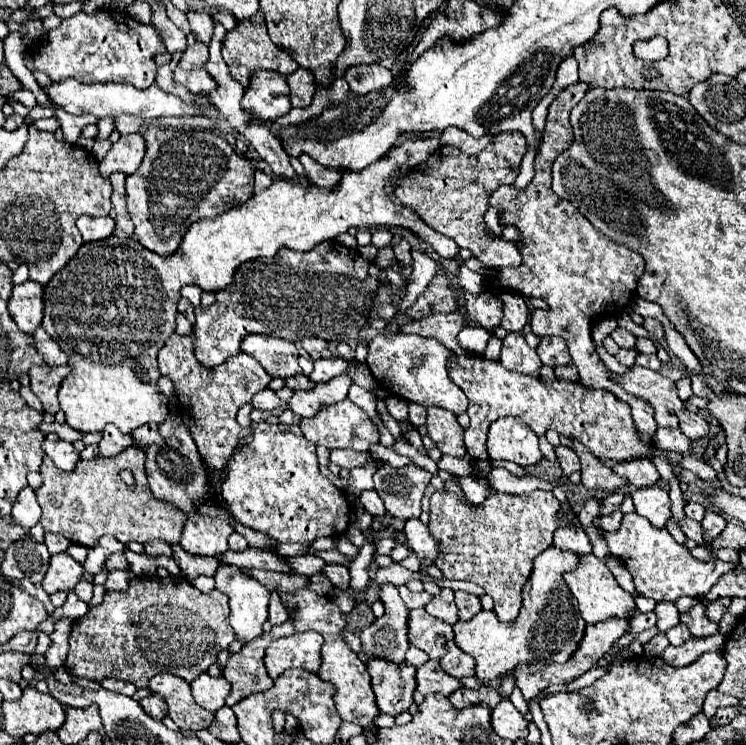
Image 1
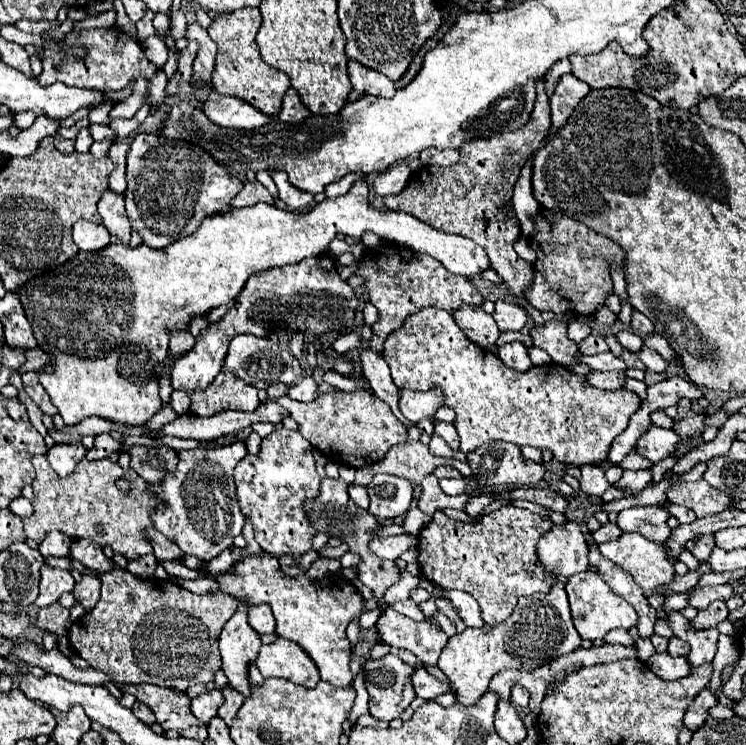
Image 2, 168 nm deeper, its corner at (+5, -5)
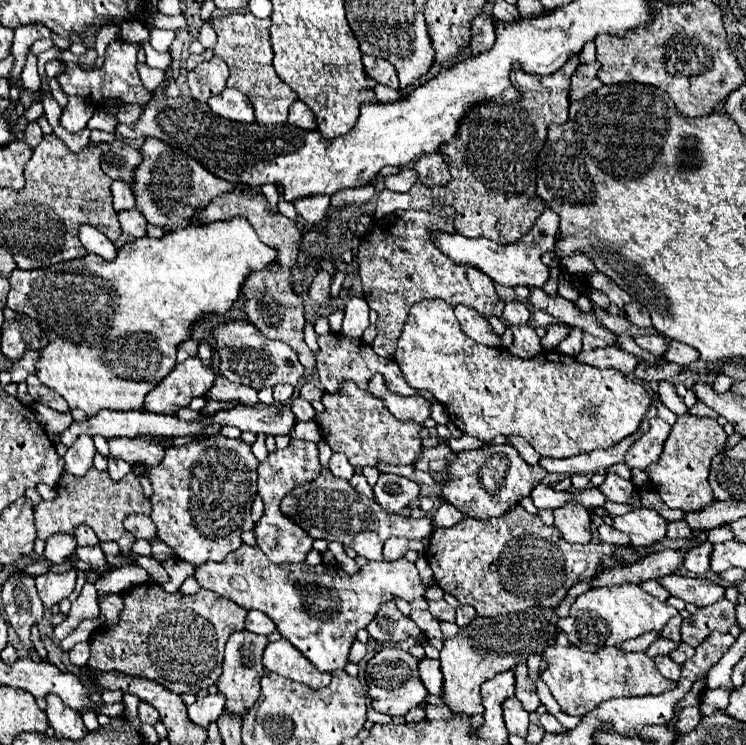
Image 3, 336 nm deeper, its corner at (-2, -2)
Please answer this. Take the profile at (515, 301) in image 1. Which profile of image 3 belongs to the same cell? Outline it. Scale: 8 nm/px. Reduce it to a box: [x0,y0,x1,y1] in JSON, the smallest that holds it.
[502,302,530,326]

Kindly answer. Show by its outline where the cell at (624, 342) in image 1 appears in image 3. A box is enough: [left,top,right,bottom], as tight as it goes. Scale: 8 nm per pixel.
[636,336,668,356]

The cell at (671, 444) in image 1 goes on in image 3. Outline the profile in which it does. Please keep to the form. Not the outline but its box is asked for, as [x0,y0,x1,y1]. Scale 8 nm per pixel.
[624,418,670,468]

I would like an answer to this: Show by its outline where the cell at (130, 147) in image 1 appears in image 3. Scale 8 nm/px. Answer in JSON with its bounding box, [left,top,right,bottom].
[112,180,134,208]

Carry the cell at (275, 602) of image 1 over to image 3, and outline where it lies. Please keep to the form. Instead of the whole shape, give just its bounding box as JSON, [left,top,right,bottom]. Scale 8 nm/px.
[246,610,276,636]

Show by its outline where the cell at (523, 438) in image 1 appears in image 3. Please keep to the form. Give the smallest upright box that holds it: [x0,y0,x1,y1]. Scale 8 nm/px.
[440,446,548,520]

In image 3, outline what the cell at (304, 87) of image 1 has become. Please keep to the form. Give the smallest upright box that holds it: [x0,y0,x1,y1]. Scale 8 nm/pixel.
[288,100,316,130]

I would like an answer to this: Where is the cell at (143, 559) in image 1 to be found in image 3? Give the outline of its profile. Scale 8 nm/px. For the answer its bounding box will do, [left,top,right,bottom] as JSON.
[74,526,100,546]

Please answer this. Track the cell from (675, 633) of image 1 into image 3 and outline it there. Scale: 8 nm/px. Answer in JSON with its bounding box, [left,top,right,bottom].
[670,642,696,664]

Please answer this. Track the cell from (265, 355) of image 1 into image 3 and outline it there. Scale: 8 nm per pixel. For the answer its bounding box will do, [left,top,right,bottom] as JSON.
[214,322,304,390]

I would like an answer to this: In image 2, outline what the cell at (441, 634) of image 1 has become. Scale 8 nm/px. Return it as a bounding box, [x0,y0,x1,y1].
[375,607,447,665]

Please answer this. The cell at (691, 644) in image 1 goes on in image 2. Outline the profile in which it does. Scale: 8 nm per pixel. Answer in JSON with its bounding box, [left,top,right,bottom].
[647,653,691,681]

